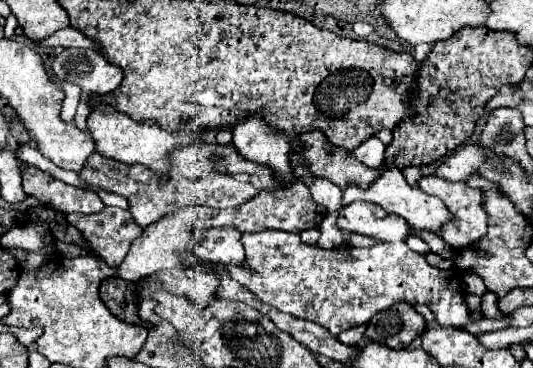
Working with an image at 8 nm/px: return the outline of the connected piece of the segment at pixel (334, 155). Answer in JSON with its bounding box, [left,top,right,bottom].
[297,130,381,190]

